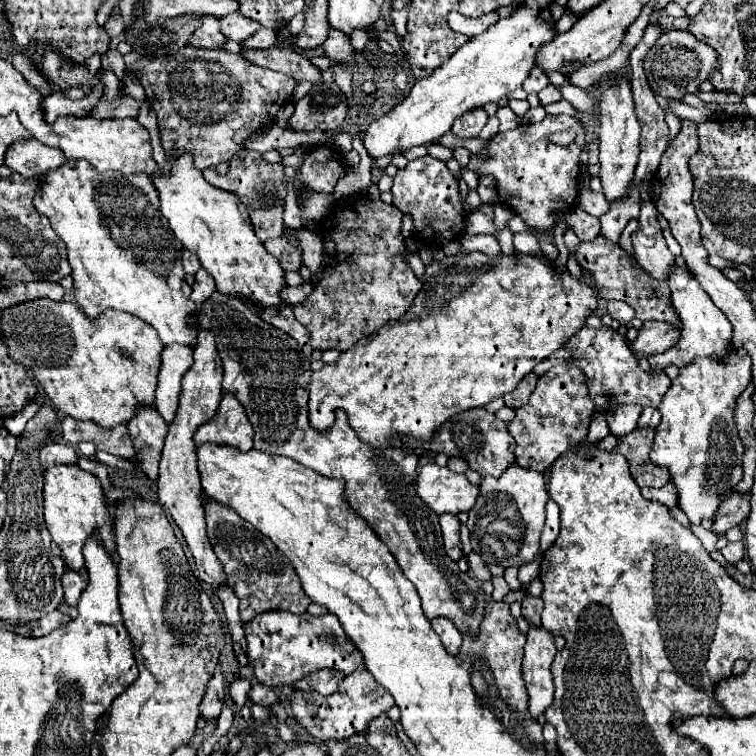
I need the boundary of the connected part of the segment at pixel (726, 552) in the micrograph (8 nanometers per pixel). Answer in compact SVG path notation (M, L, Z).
M729 543L727 547L721 549L721 555L723 555L729 563L735 565L737 561L743 559L743 555L745 555L745 547L743 547L743 543Z

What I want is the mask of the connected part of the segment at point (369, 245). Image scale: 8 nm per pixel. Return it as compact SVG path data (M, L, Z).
M349 197L345 201L339 201L339 205L357 199L361 199L365 207L341 209L341 213L335 215L335 227L323 227L323 237L333 239L337 243L337 253L333 257L325 257L325 273L321 283L301 305L293 307L295 317L307 327L311 335L313 349L345 351L353 347L361 337L375 333L387 321L401 319L409 309L409 305L413 303L415 295L423 287L423 283L415 277L411 267L401 257L405 251L405 239L401 235L403 213L395 205L385 205L383 201L369 201L367 197Z

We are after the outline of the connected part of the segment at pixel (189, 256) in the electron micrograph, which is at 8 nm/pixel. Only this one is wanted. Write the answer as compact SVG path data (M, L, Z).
M183 251L183 267L185 267L185 273L195 275L201 269L197 255L193 255L191 251Z

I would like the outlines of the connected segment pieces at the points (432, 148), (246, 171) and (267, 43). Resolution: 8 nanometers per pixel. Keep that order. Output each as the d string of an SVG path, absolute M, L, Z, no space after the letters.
M433 143L433 145L429 145L427 149L429 149L429 155L431 155L431 157L437 157L437 159L441 159L441 161L453 159L453 151L451 151L449 147L441 145L441 143Z
M241 149L231 159L231 169L227 175L219 175L213 167L203 171L203 177L225 191L235 193L241 203L245 203L247 213L251 217L251 223L255 227L255 233L261 241L267 241L271 237L283 237L285 223L283 223L283 211L285 211L285 197L287 197L287 185L285 185L285 165L283 163L269 163L261 157L257 151Z
M261 29L255 35L247 37L241 45L245 49L267 49L267 47L273 47L275 41L277 41L277 35L273 29Z

